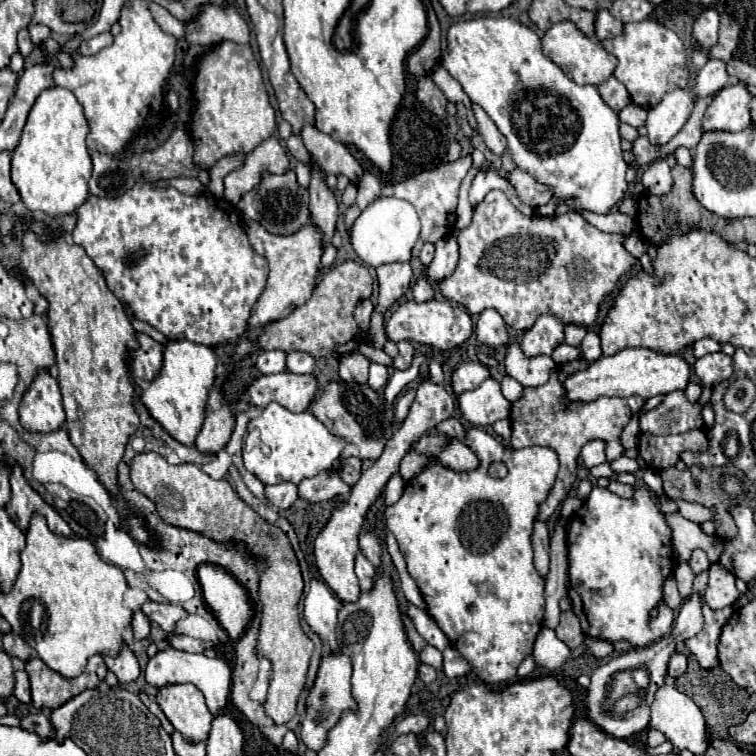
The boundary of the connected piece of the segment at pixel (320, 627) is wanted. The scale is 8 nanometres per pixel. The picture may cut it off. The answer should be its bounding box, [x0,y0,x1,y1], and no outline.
[304,579,342,653]

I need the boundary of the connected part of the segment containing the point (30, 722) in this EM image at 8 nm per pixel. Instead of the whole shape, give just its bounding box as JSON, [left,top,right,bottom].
[20,711,54,739]

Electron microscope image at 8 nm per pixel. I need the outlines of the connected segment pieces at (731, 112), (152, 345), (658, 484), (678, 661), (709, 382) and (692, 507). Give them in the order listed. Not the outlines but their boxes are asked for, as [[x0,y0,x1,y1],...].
[[702,81,752,131],[130,333,162,381],[643,468,663,497],[668,653,686,679],[694,353,734,387],[678,501,712,523]]

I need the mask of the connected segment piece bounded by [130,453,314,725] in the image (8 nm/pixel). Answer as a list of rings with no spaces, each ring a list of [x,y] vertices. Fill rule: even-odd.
[[[138,453],[130,463],[130,475],[134,487],[156,505],[158,515],[168,525],[200,531],[200,535],[208,535],[208,539],[216,539],[216,543],[240,543],[250,557],[266,561],[266,571],[258,581],[262,617],[256,643],[256,651],[272,663],[272,679],[268,683],[264,711],[276,725],[288,723],[296,715],[296,703],[306,685],[308,663],[314,651],[314,643],[300,627],[298,601],[304,581],[288,537],[282,529],[272,527],[252,511],[226,479],[212,479],[196,465],[170,465],[158,453]]]

